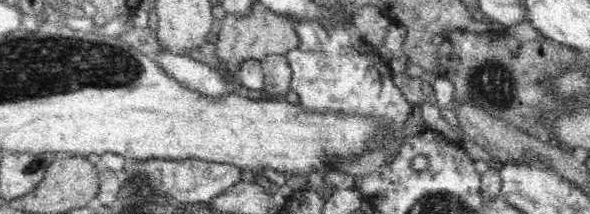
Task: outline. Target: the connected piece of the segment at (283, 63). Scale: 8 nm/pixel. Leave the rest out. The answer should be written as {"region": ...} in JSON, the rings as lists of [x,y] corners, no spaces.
{"region":[[[270,55],[262,60],[264,71],[264,89],[274,97],[288,93],[291,89],[293,72],[287,55]]]}

